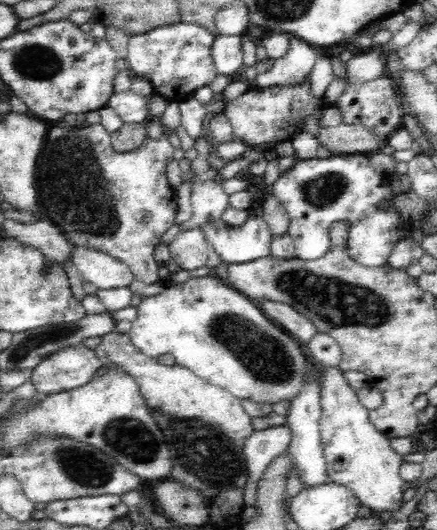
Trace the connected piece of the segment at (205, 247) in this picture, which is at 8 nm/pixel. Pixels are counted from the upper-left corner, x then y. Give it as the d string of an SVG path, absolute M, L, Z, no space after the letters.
M201 227L190 228L179 232L168 244L171 256L182 269L187 271L205 266L211 245L205 240Z

